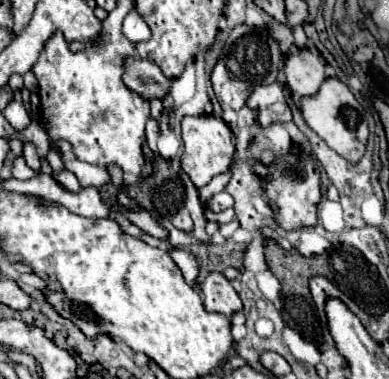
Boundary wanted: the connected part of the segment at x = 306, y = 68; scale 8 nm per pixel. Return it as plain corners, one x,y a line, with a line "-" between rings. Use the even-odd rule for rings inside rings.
298,50
288,54
282,70
286,74
288,88
300,98
318,94
322,82
326,80
324,62
310,50

